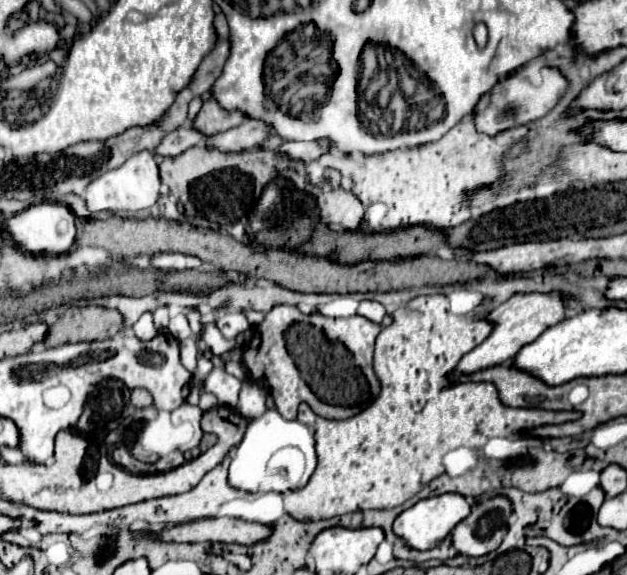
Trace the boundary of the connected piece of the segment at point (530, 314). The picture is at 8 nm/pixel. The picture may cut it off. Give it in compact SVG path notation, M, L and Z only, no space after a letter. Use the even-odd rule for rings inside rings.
M555 292L553 294L515 294L515 296L511 296L509 300L495 306L491 312L487 312L485 320L493 324L491 334L481 344L477 344L477 348L467 352L459 360L457 368L453 368L453 372L449 372L449 376L473 374L473 372L485 370L489 366L505 364L525 344L533 342L537 336L541 336L541 332L545 332L549 326L561 322L563 318L565 318L565 304L563 304L563 298Z

